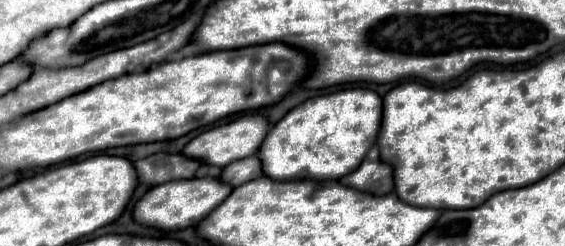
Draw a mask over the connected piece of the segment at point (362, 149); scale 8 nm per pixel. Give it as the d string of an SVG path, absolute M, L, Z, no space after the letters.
M343 89L307 99L275 123L259 147L263 175L273 181L335 181L355 171L377 139L381 97L371 89Z

